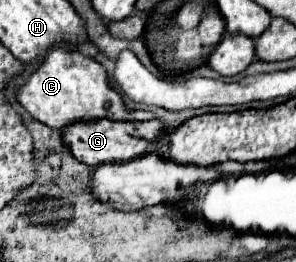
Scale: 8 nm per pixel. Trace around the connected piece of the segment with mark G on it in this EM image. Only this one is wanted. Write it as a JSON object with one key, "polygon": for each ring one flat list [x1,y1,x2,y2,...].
{"polygon":[[85,120,85,122,73,122,65,126,65,132,61,132,61,140,71,150,71,154,87,164,97,166,101,162,125,162,127,158,143,156,149,152,149,146,161,136,165,126,161,126,159,120,149,122,115,122,115,120]]}

